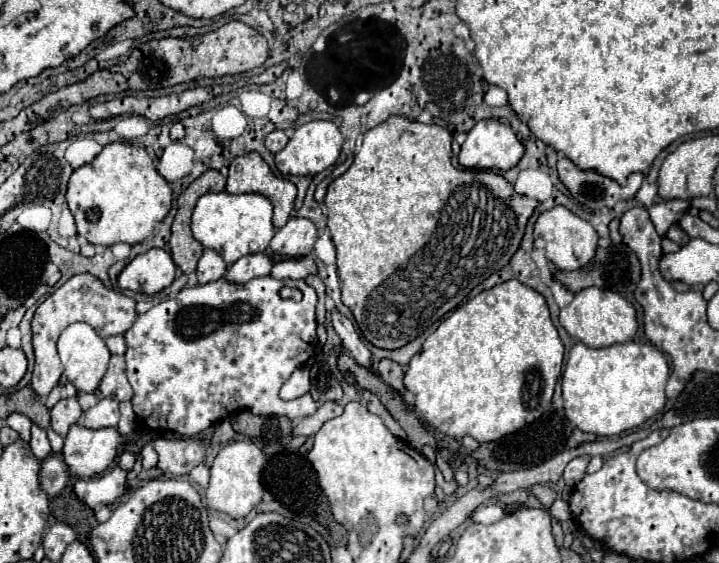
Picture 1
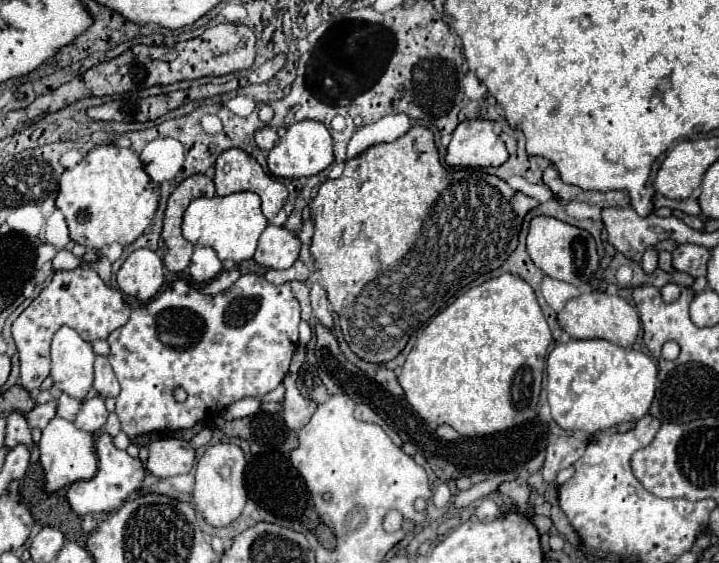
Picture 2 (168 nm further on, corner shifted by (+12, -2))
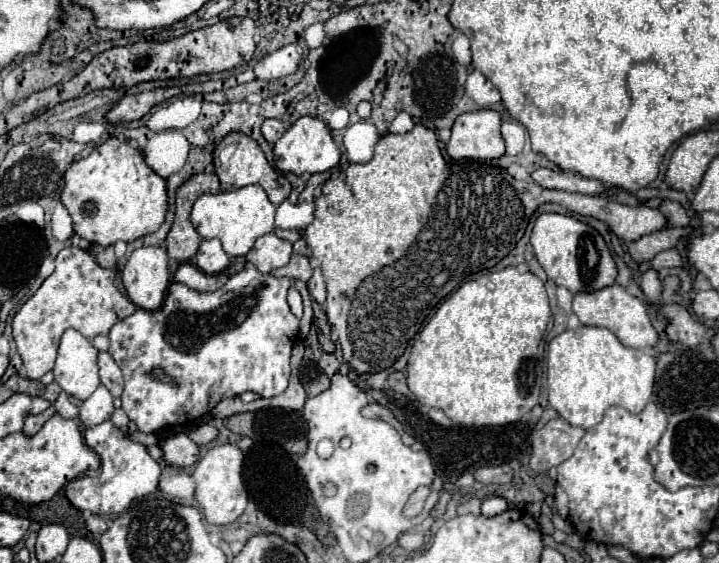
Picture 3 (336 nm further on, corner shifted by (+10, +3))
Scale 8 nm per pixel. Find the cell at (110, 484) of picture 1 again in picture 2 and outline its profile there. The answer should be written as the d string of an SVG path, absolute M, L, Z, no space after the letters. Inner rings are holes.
M100 433L96 437L96 455L98 455L98 473L88 481L76 481L70 485L66 497L74 513L86 515L86 513L110 513L120 509L130 495L134 495L142 481L144 481L144 465L138 457L130 457L126 451L118 449L114 445L112 435Z

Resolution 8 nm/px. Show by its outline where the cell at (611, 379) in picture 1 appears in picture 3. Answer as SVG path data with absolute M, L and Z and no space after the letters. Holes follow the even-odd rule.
M580 326L576 330L564 330L548 346L548 402L572 426L592 428L612 406L622 406L632 414L642 412L654 390L654 370L656 360L650 354L622 346L608 328Z

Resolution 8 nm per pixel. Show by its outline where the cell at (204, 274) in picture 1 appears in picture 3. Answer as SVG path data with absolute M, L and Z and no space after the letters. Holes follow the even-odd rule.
M212 238L212 240L200 242L200 248L196 252L194 262L204 274L218 274L230 264L230 258L222 250L222 244L216 238Z

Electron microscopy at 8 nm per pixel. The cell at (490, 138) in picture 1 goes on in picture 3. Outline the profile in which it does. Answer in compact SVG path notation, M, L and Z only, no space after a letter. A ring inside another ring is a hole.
M476 110L460 114L452 126L452 136L446 144L446 152L452 160L492 160L504 156L504 140L500 136L500 112L496 110Z

